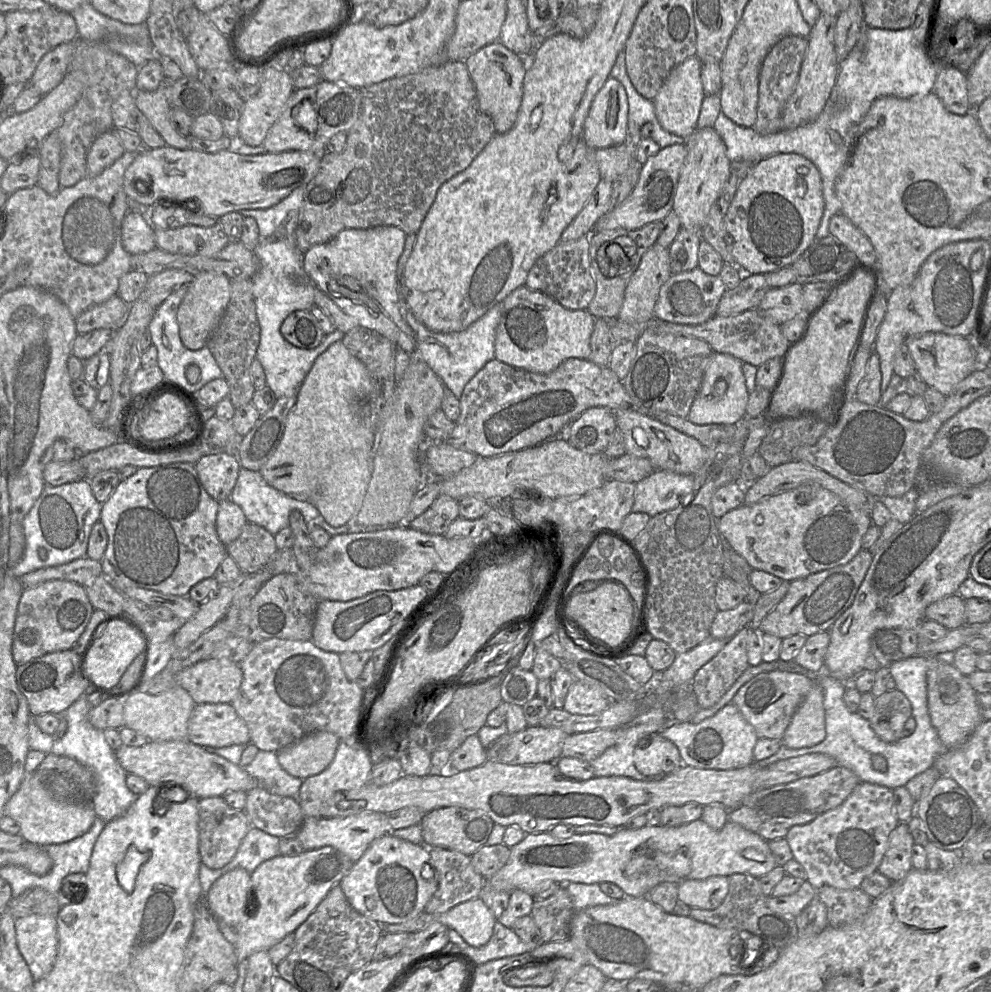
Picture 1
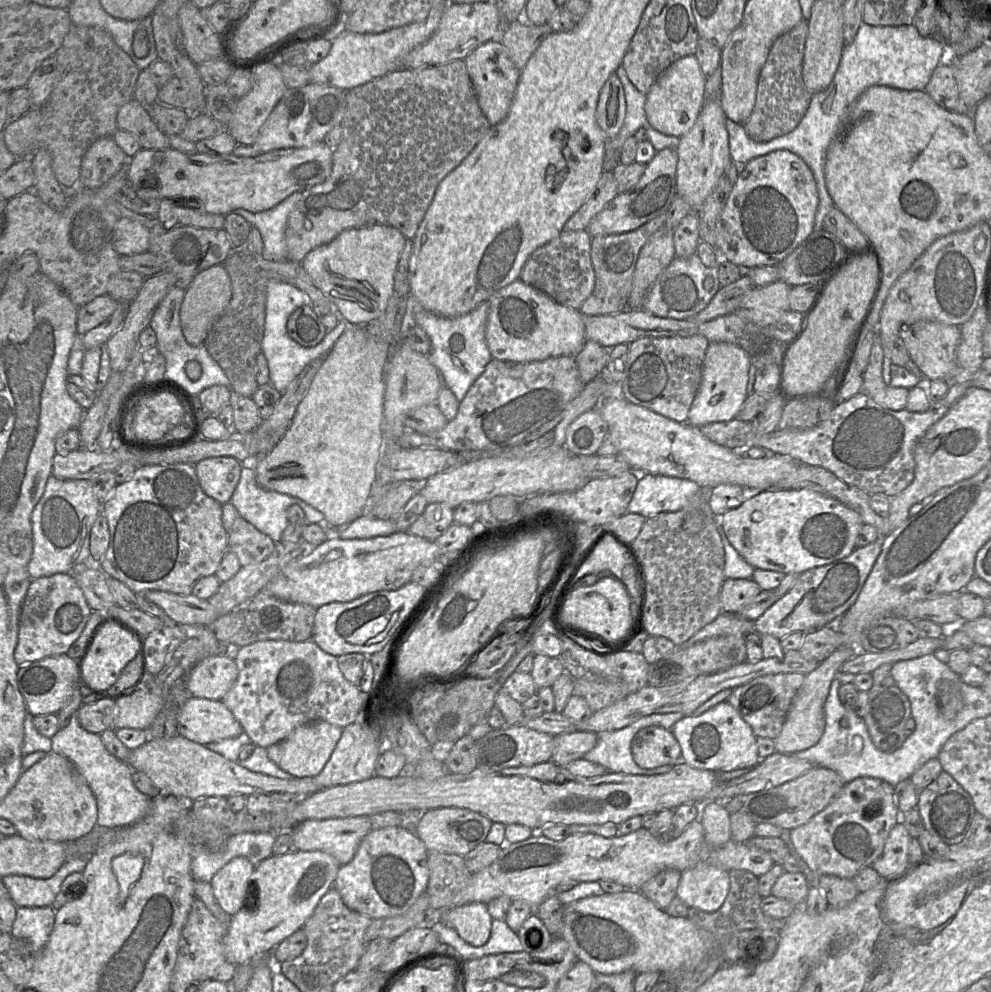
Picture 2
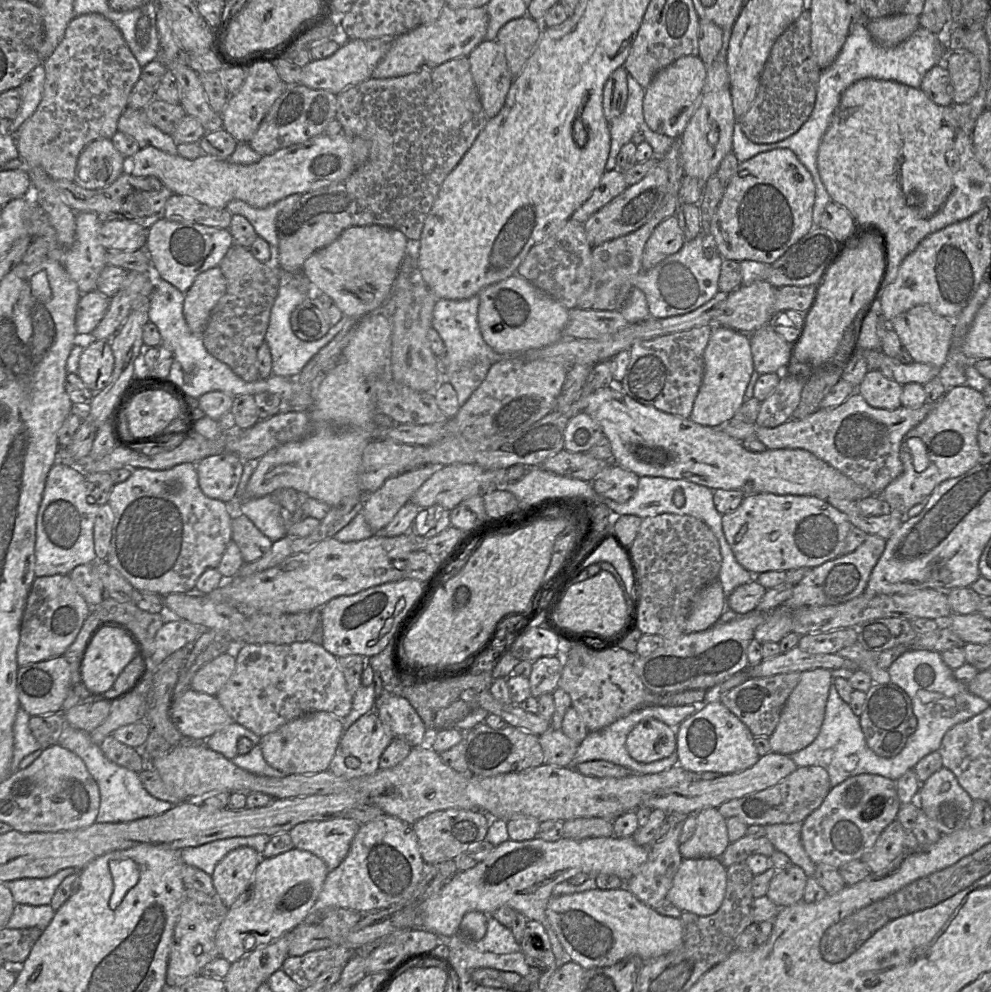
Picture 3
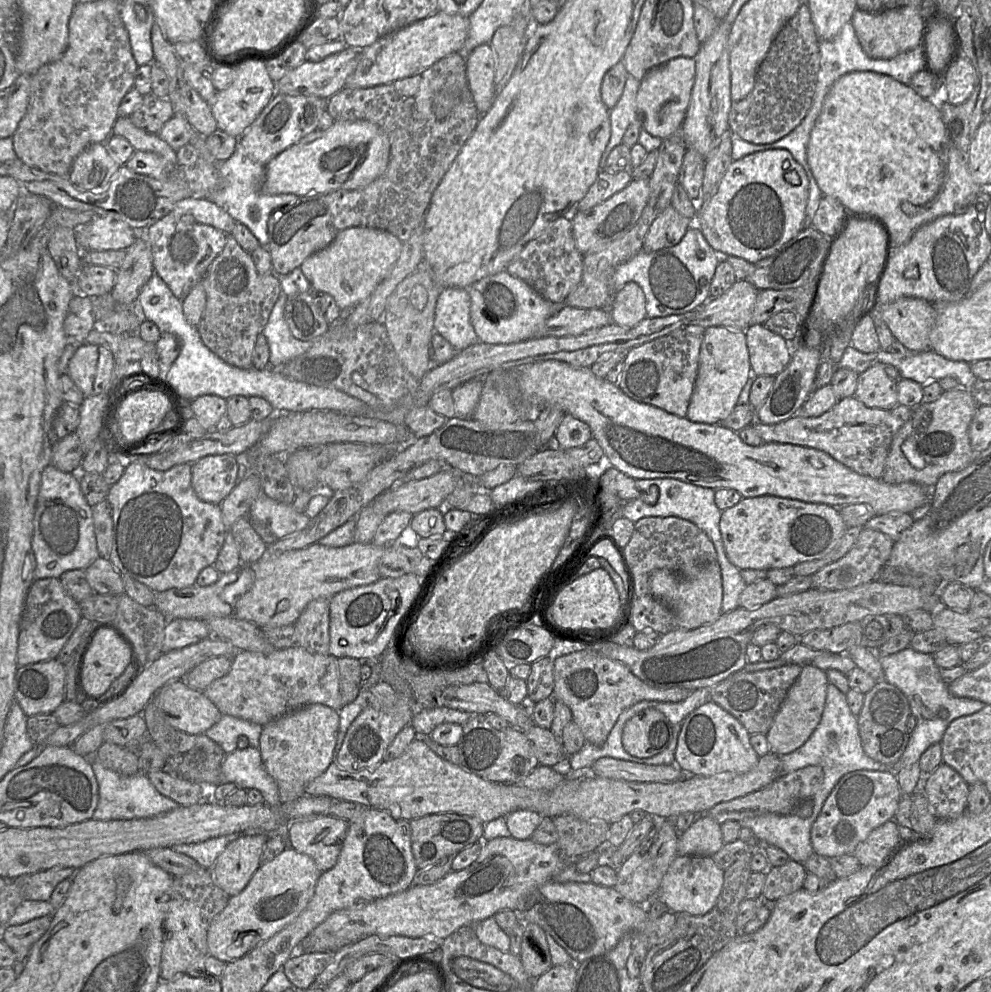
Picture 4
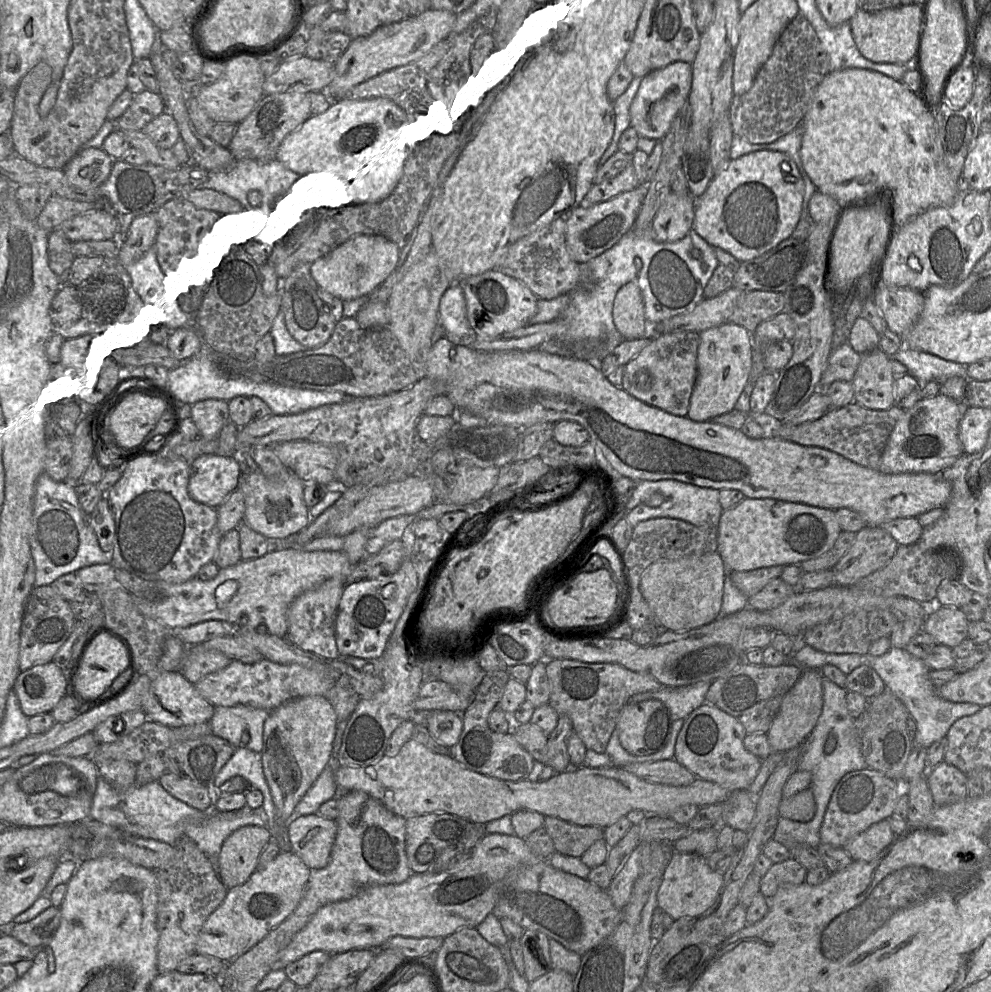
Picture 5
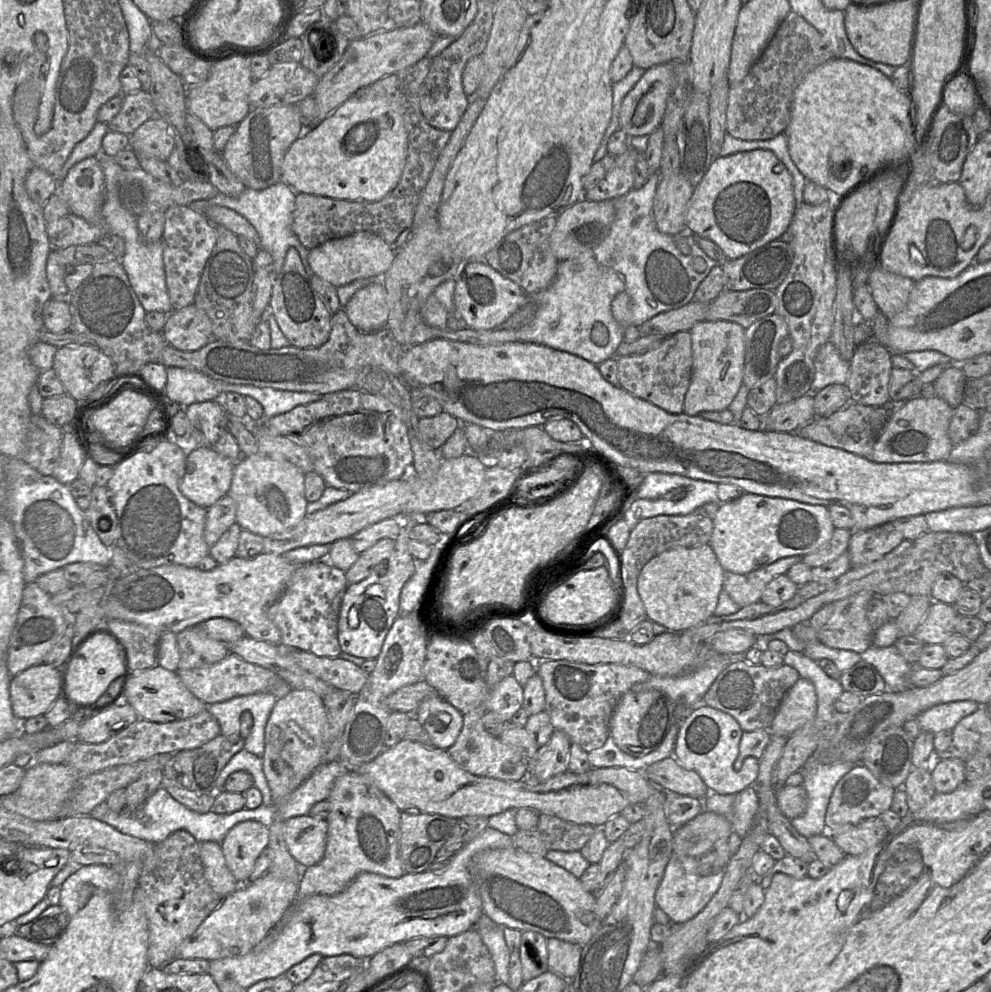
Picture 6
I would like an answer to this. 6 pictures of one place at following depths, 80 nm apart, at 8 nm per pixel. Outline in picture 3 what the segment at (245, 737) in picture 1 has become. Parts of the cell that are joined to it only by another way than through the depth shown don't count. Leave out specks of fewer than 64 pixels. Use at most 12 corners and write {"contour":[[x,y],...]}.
{"contour":[[191,688],[173,700],[182,735],[205,741],[233,722],[216,696]]}

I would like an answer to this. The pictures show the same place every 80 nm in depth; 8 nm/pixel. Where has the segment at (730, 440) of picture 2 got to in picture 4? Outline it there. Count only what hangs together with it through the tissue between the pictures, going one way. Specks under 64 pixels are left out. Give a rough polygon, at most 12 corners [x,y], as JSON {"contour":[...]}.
{"contour":[[855,395],[818,417],[751,425],[764,443],[823,451],[881,479],[913,408]]}

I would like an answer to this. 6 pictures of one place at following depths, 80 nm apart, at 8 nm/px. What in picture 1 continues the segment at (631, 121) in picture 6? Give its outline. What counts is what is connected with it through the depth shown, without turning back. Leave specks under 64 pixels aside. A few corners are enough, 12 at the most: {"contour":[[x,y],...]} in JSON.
{"contour":[[696,56],[674,67],[653,100],[667,132],[687,139],[705,95]]}

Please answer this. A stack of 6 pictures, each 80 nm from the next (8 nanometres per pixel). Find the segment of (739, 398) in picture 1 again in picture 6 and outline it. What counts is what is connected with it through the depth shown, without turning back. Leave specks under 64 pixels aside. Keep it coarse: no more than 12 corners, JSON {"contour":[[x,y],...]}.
{"contour":[[725,320],[689,332],[683,413],[727,410],[743,384],[745,329]]}

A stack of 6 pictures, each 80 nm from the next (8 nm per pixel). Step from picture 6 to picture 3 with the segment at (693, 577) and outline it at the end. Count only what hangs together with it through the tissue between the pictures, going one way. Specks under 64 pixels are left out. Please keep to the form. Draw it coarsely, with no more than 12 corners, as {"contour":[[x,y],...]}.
{"contour":[[719,579],[694,597],[686,632],[706,630],[724,613]]}

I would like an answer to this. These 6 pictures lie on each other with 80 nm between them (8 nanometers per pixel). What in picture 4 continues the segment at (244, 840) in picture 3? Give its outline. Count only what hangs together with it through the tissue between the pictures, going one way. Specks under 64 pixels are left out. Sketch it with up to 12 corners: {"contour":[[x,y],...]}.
{"contour":[[236,832],[200,843],[178,844],[175,852],[211,870],[219,855],[242,836]]}

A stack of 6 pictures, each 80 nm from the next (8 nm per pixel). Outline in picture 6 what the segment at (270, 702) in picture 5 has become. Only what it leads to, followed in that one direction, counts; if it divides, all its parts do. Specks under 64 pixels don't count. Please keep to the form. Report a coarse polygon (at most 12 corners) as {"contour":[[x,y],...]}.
{"contour":[[236,654],[178,670],[206,705],[285,682]]}

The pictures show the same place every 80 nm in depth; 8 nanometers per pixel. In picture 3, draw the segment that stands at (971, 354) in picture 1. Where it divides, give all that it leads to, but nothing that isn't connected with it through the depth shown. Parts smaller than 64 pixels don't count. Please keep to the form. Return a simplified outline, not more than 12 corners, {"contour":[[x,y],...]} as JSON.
{"contour":[[925,305],[890,328],[914,362],[946,363],[954,319]]}

